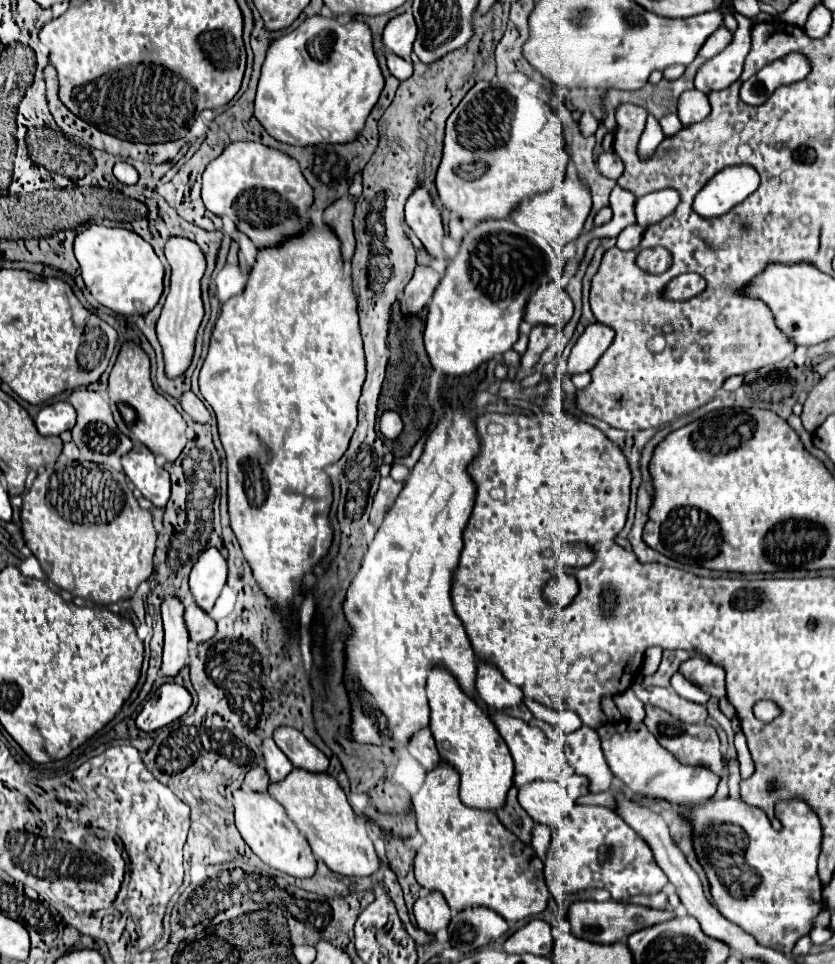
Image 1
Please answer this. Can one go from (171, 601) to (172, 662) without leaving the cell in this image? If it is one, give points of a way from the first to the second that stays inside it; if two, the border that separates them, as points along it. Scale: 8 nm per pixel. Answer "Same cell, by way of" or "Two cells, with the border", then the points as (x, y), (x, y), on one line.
Same cell, by way of (176, 643)

